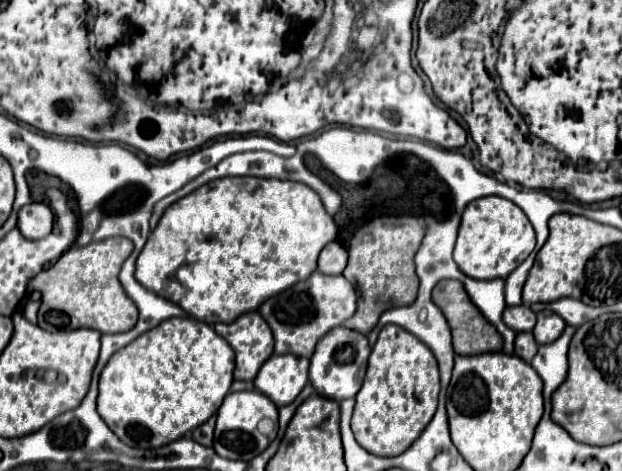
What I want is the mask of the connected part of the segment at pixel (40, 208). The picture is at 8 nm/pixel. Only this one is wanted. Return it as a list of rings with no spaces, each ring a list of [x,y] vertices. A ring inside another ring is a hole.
[[[32,202],[26,208],[22,208],[22,212],[18,212],[18,230],[24,238],[40,240],[52,232],[52,224],[54,214],[50,206],[42,202]]]

